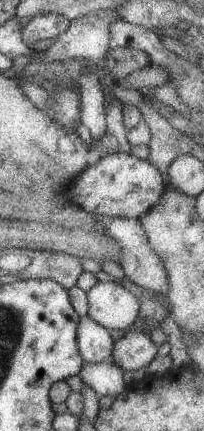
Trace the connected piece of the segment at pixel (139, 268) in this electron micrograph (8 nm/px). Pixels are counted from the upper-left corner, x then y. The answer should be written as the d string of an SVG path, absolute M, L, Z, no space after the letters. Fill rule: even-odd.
M109 217L100 218L100 223L97 224L99 228L103 228L107 235L110 235L115 242L119 242L121 246L121 260L119 263L125 271L127 279L136 285L139 285L144 290L151 290L152 292L167 295L169 292L169 280L163 260L149 246L147 234L143 230L143 226L136 218L119 218Z

